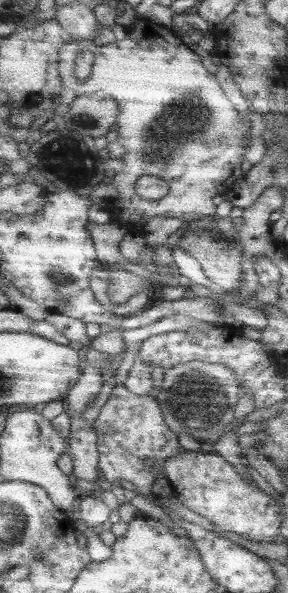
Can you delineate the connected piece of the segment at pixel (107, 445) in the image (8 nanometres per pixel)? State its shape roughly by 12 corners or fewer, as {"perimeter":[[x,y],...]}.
{"perimeter":[[117,381],[95,421],[101,473],[153,495],[185,449],[157,395]]}

